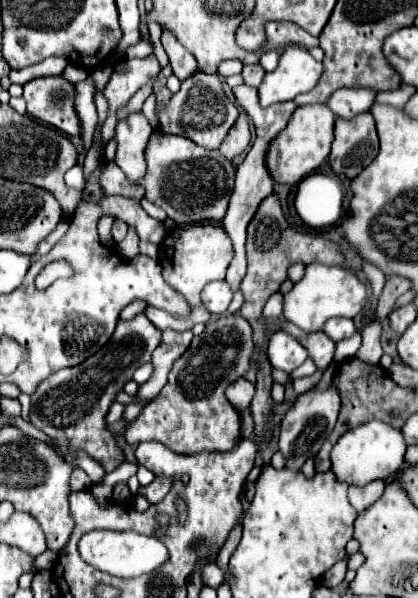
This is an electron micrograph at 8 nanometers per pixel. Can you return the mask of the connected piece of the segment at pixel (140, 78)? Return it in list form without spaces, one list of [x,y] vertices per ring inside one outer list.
[[[155,55],[143,57],[143,59],[129,59],[123,57],[113,65],[113,73],[109,83],[103,89],[103,97],[109,103],[109,113],[105,123],[101,125],[101,155],[105,151],[105,145],[109,139],[113,139],[115,125],[117,125],[117,109],[129,101],[131,95],[135,95],[149,79],[157,79],[161,73],[161,65],[155,59]]]

